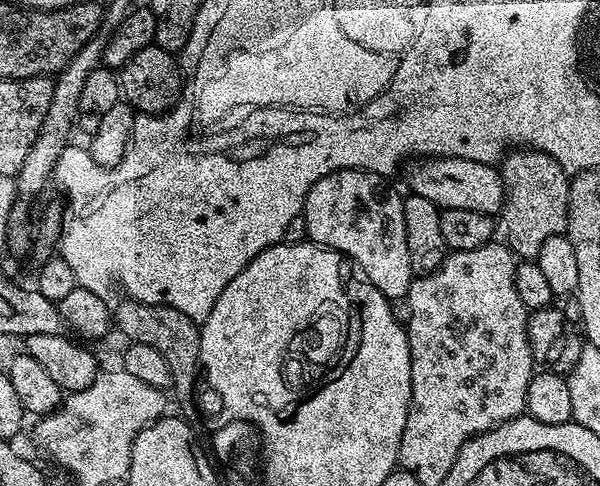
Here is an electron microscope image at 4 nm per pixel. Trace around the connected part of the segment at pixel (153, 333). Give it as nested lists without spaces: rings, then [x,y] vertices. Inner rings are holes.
[[[124,300],[120,307],[114,310],[114,326],[128,337],[129,343],[150,344],[150,348],[158,348],[166,365],[170,367],[172,384],[171,397],[182,409],[188,410],[192,406],[192,397],[198,394],[198,379],[201,377],[200,368],[200,326],[190,320],[178,308],[169,306],[151,306],[145,302]]]

